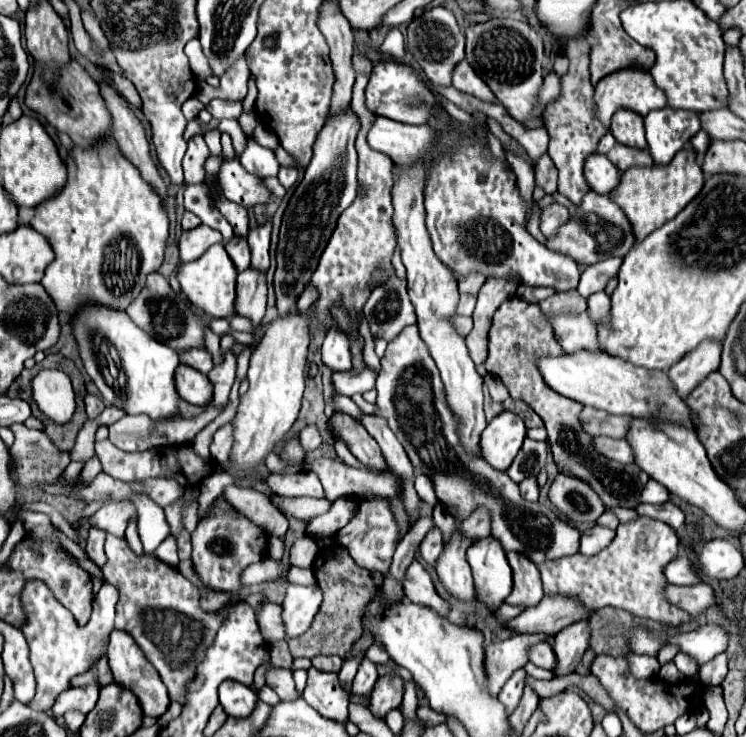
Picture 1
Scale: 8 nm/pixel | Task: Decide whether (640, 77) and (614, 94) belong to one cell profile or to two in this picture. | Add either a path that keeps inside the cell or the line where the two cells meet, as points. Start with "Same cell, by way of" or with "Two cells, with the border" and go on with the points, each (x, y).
Same cell, by way of (628, 89)

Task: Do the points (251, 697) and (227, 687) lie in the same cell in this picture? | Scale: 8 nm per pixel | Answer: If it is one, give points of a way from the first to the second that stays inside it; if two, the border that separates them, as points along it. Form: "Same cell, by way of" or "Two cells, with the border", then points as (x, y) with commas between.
Same cell, by way of (240, 692)

